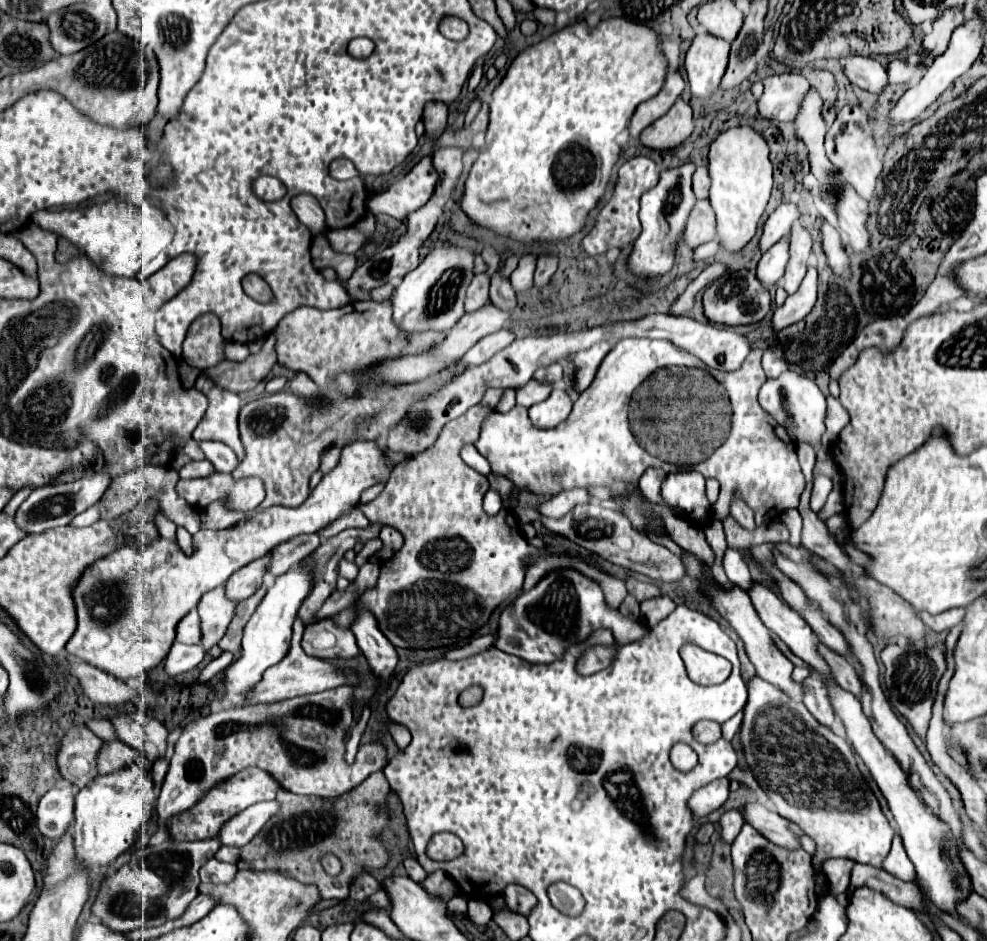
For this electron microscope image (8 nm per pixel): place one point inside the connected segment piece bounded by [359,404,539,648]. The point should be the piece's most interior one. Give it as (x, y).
(458, 564)

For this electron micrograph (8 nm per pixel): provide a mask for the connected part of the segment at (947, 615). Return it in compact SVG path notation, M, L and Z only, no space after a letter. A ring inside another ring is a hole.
M951 608L951 610L947 610L947 612L939 614L939 616L931 616L931 614L927 614L927 612L921 612L921 614L919 614L919 618L923 620L923 624L925 624L927 628L935 630L935 632L945 632L945 630L957 626L957 624L963 620L963 616L965 616L965 608Z

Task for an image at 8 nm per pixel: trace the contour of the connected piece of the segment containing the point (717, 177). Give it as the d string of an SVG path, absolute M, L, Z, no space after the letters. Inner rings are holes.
M733 126L719 134L709 150L711 192L709 200L717 214L717 240L729 252L741 250L753 236L773 188L773 164L765 138L751 126Z

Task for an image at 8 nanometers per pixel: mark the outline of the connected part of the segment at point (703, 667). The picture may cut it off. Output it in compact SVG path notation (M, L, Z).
M685 644L681 648L680 656L689 678L703 686L721 684L731 672L729 660L717 654L711 654L694 644Z

